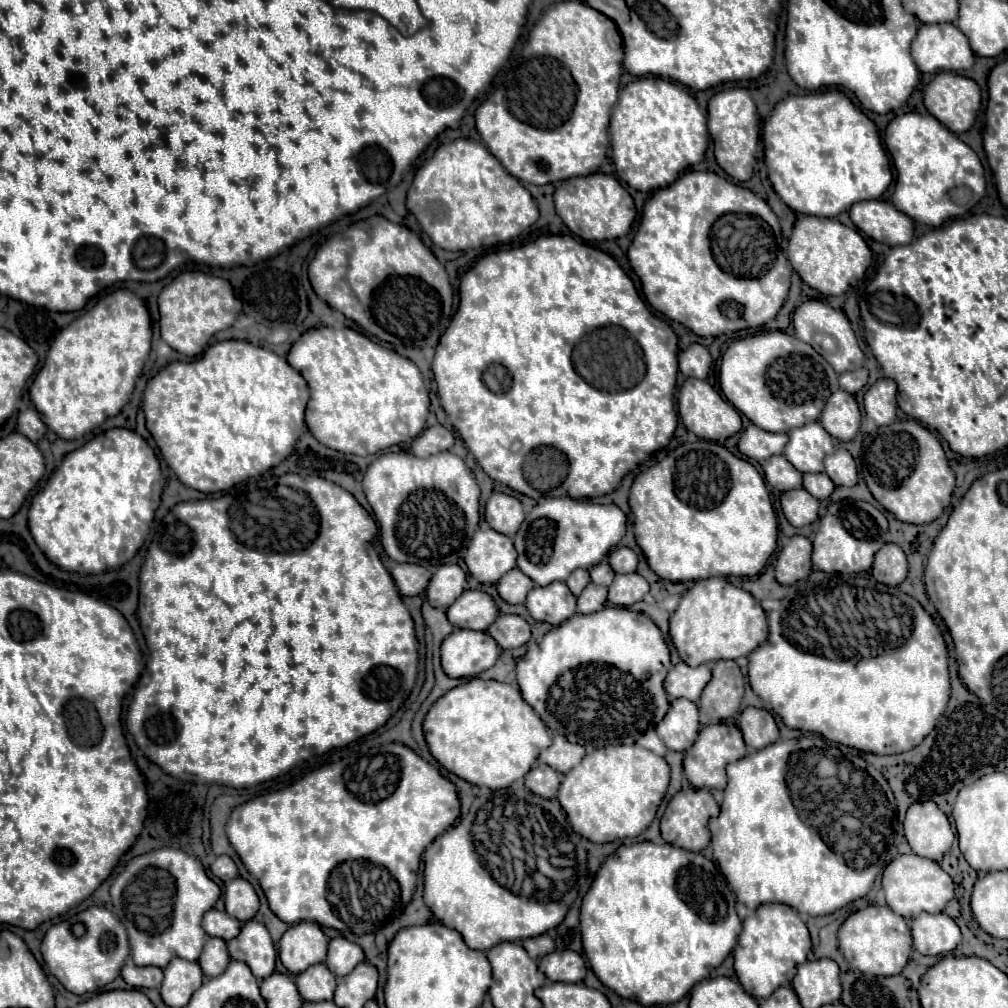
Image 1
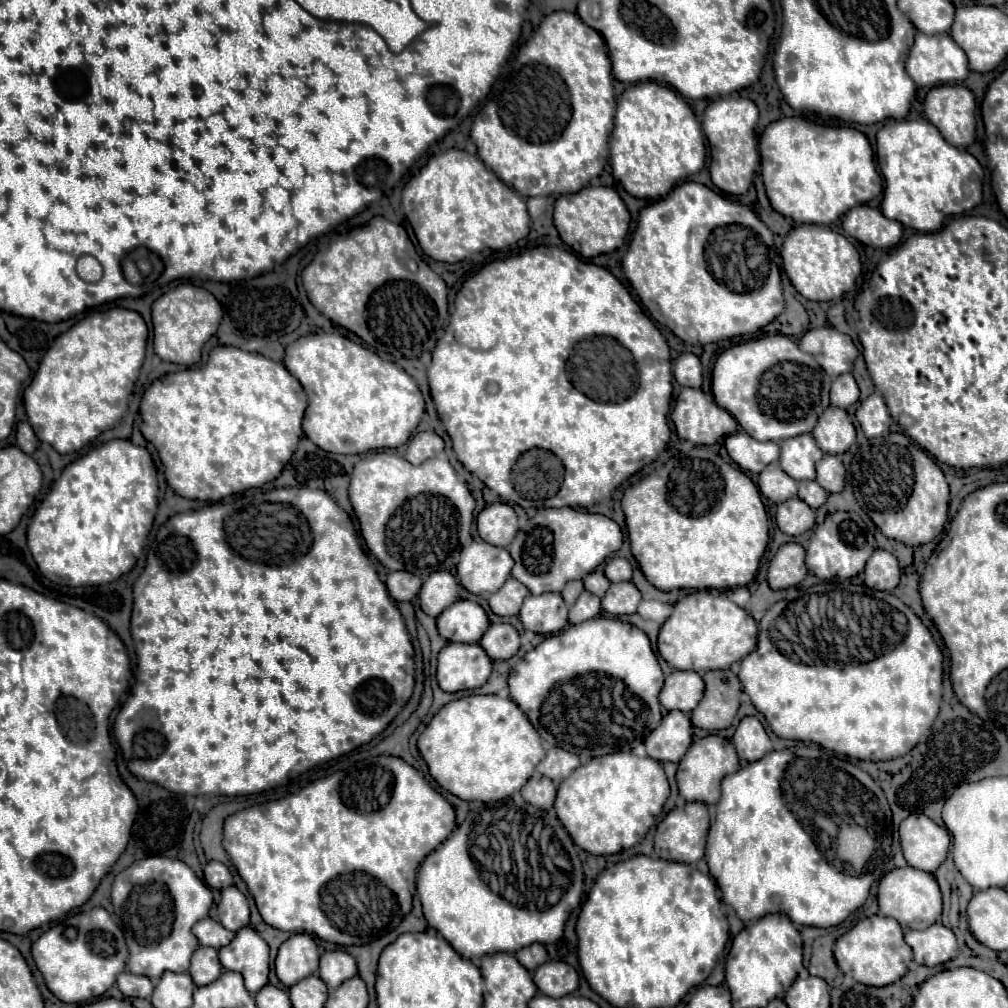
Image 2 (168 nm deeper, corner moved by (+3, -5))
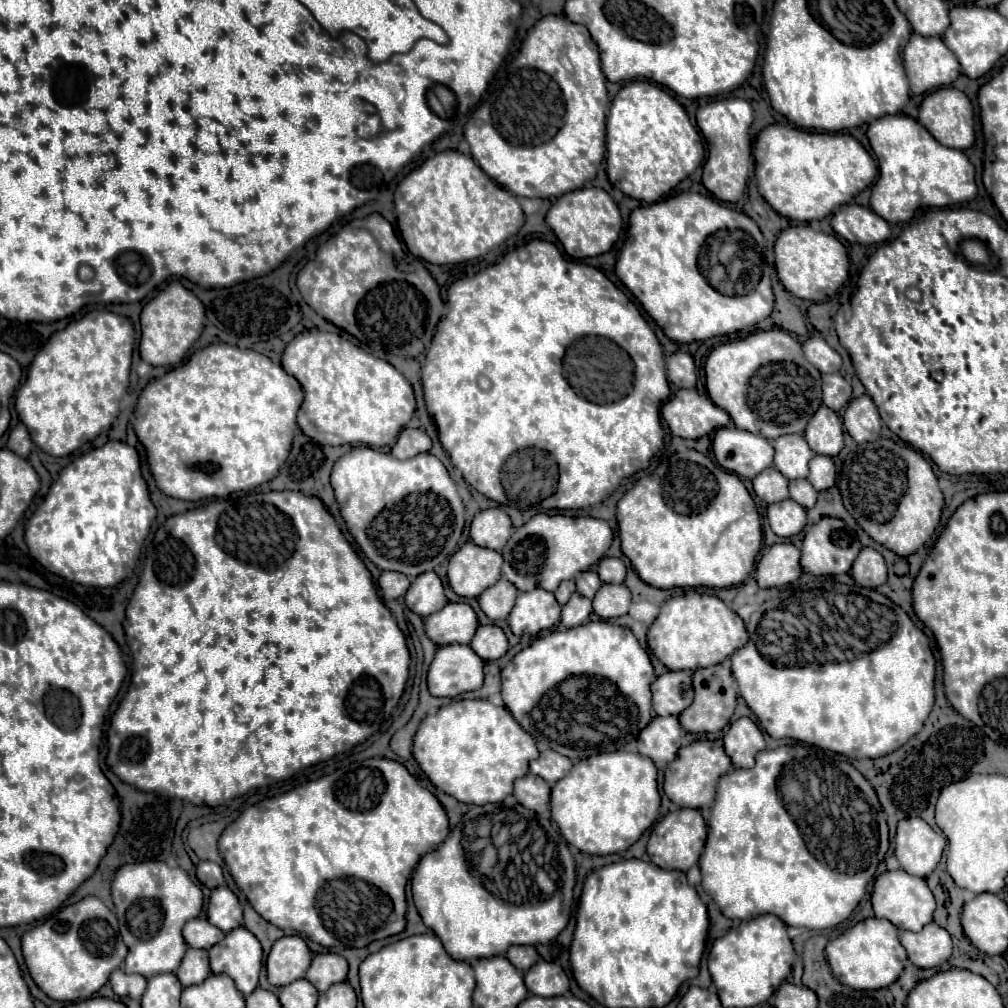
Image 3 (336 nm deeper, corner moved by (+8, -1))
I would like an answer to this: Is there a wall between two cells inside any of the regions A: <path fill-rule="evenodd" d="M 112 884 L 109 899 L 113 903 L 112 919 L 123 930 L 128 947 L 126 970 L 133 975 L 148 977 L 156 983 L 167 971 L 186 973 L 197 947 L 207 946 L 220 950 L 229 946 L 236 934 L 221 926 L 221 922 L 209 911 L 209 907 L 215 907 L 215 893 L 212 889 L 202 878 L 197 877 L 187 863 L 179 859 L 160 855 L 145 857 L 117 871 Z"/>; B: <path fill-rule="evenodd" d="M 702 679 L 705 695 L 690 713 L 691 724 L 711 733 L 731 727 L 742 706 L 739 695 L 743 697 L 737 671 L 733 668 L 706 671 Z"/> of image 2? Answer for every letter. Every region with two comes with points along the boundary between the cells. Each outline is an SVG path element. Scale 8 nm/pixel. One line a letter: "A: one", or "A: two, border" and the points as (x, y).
A: two, border (211, 915), (201, 918), (191, 928), (192, 934), (200, 945)
B: one

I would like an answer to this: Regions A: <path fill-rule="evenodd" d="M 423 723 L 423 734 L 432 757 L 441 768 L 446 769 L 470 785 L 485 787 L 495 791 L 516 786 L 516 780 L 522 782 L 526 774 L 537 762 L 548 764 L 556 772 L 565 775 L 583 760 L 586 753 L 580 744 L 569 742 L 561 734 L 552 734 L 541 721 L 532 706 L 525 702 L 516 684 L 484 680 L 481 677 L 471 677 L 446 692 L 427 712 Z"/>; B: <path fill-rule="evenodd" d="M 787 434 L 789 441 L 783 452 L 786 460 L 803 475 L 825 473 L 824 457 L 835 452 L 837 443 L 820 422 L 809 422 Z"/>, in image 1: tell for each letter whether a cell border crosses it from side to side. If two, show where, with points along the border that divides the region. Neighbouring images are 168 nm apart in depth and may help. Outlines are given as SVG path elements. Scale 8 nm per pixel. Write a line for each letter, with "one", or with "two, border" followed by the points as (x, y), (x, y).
A: two, border (552, 734), (550, 744), (538, 753), (536, 758), (538, 761)
B: one

